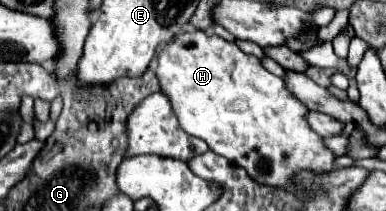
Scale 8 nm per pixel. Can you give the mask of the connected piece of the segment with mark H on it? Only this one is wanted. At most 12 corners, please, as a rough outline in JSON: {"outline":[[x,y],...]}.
{"outline":[[201,29],[157,49],[183,131],[295,189],[333,153],[257,57]]}

